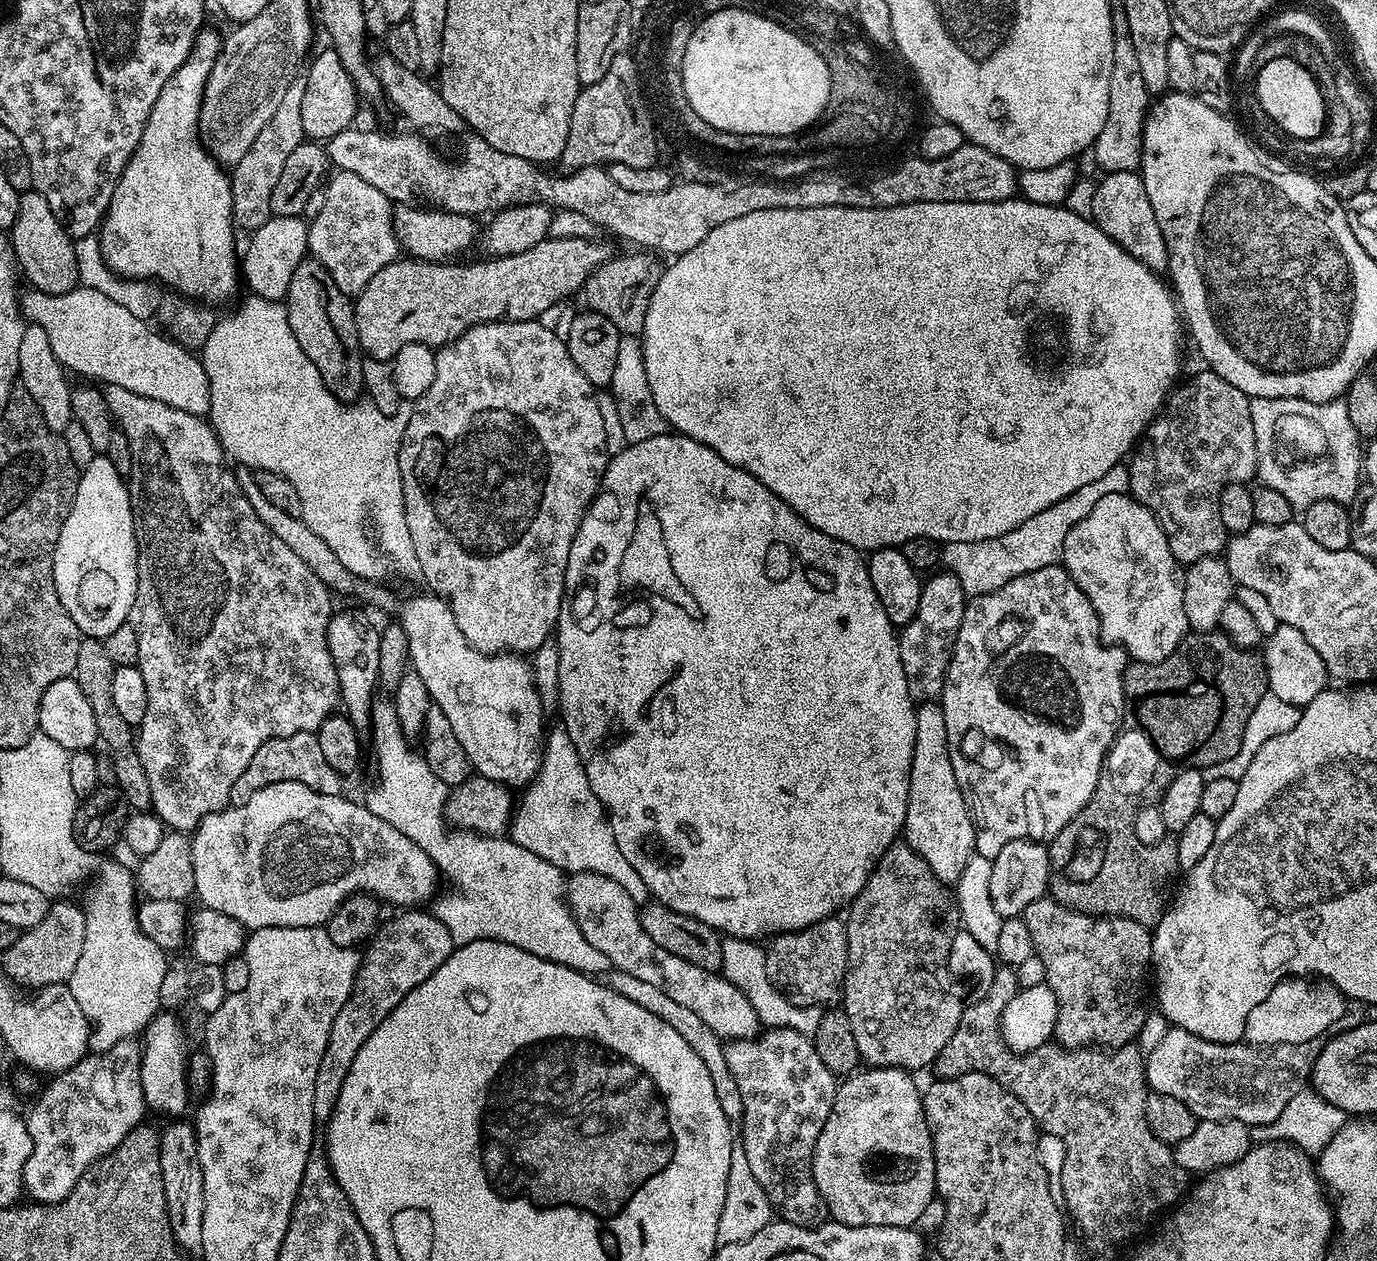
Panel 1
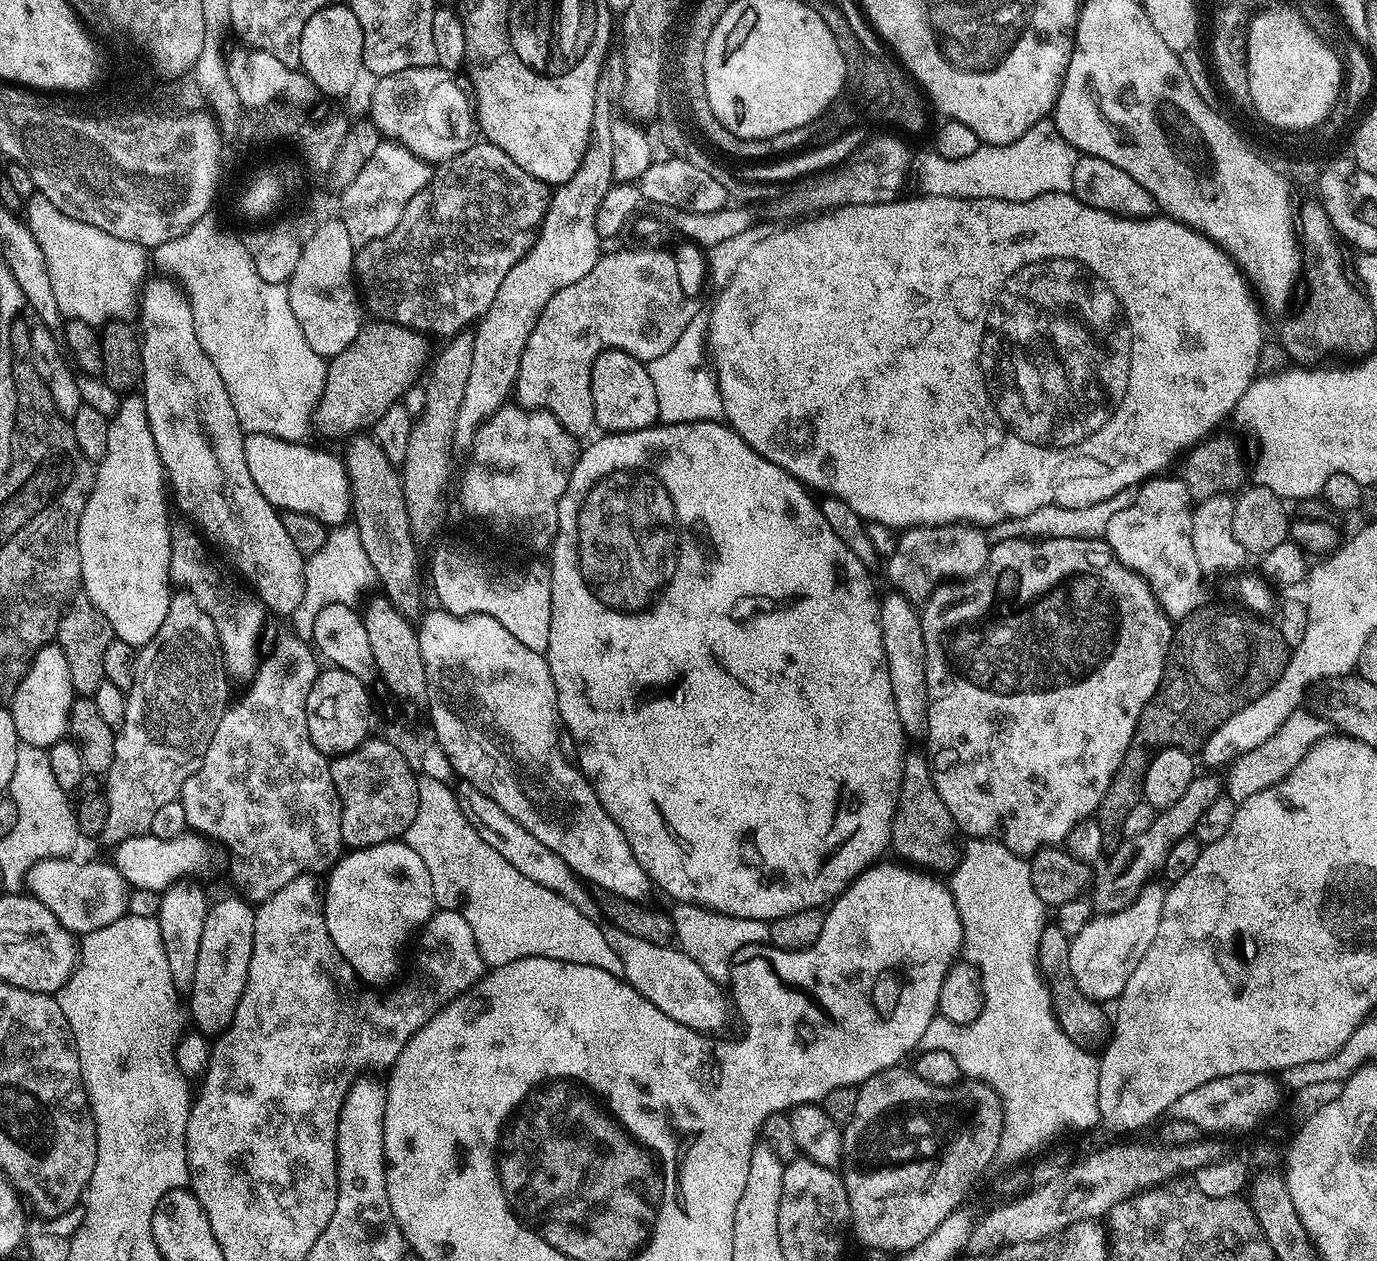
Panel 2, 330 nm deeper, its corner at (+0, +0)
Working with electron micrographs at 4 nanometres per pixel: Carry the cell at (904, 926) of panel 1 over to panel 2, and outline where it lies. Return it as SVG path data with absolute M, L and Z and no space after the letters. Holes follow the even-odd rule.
M908 750L904 754L904 777L900 783L896 816L892 820L890 848L901 856L901 861L917 869L931 870L936 874L951 874L960 862L962 844L961 841L956 841L957 826L932 781L929 757L923 751L920 752Z

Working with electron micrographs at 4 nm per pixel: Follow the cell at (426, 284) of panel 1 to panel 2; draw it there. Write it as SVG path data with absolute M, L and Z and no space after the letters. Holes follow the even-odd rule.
M376 318L365 323L364 327L358 330L358 338L354 338L354 342L350 342L350 346L342 350L342 354L333 356L327 361L328 373L324 392L320 396L316 411L316 422L319 428L321 426L328 436L341 436L341 438L347 438L359 430L371 429L376 420L382 418L382 414L386 414L390 406L401 403L406 390L410 390L413 384L421 379L430 360L428 340L429 337L425 333L395 324L392 320Z

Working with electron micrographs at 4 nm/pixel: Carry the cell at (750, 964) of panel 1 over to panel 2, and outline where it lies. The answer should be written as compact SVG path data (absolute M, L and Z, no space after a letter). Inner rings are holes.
M677 903L675 907L676 909L671 909L670 912L675 932L675 947L689 955L718 985L727 985L738 950L755 944L768 944L769 921L734 918L730 914L715 912L712 908L704 908L700 904Z

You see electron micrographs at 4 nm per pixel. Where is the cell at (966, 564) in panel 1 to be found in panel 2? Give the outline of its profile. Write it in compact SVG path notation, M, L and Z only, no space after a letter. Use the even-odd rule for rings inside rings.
M1139 487L1123 488L1102 502L1094 502L1094 506L1067 508L1066 506L1042 506L1042 510L1034 510L1034 514L1026 514L1022 518L1007 520L1001 524L993 524L987 529L989 545L1007 540L1053 540L1054 538L1082 538L1083 540L1099 540L1104 535L1106 526L1114 519L1118 510L1126 510L1126 506L1134 506L1140 493Z

